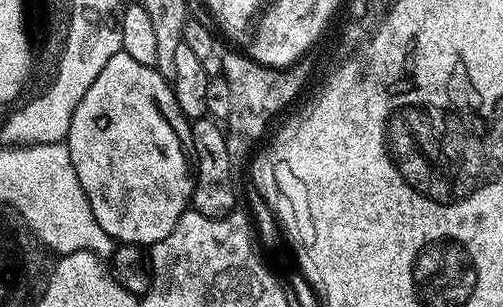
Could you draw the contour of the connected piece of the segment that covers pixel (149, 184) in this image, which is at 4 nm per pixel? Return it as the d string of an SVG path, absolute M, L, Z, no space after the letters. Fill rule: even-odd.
M122 50L112 57L108 57L108 65L104 65L104 69L100 69L96 81L92 81L92 86L88 88L88 93L84 93L84 97L80 97L80 105L76 105L76 113L72 113L72 125L68 129L64 142L72 157L72 169L76 169L80 189L84 189L84 193L88 197L88 205L92 205L92 213L96 213L96 221L100 221L100 229L104 229L104 233L111 235L119 244L153 245L160 242L164 237L168 237L168 233L172 233L176 221L180 221L180 217L191 206L196 174L196 167L192 162L194 138L190 132L191 126L191 120L186 118L186 114L182 112L176 101L173 86L158 72L157 67L140 65L140 61L128 57L128 53L124 53Z

